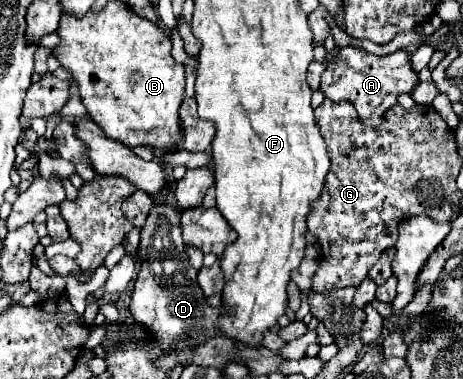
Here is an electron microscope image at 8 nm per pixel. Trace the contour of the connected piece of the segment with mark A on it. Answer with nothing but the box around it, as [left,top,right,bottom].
[319,47,419,125]

